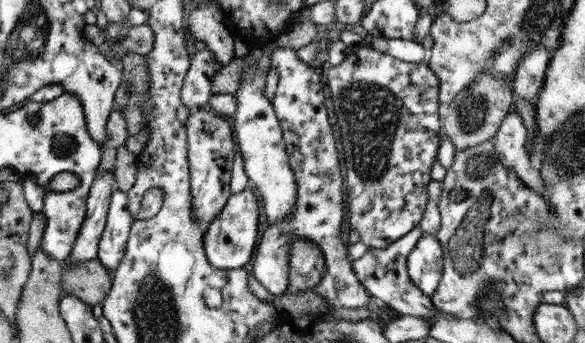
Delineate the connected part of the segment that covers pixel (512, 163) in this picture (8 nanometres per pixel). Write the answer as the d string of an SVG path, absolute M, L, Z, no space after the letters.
M511 110L503 119L495 136L495 152L499 161L507 169L514 171L528 187L541 197L545 190L545 182L538 166L532 162L526 144L526 128L520 113Z

